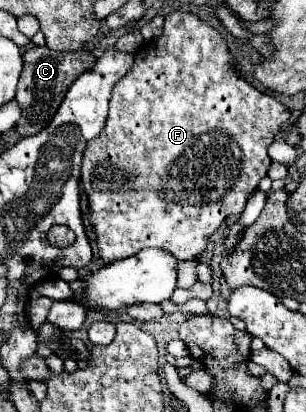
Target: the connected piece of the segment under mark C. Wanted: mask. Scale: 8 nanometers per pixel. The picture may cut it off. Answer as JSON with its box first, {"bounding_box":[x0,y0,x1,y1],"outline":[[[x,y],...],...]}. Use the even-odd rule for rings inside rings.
{"bounding_box":[16,47,94,139],"outline":[[[32,47],[24,51],[24,69],[18,83],[16,101],[22,107],[22,117],[18,121],[18,139],[40,133],[50,119],[56,115],[68,87],[88,69],[94,67],[94,55],[90,51],[54,51],[48,47]]]}

